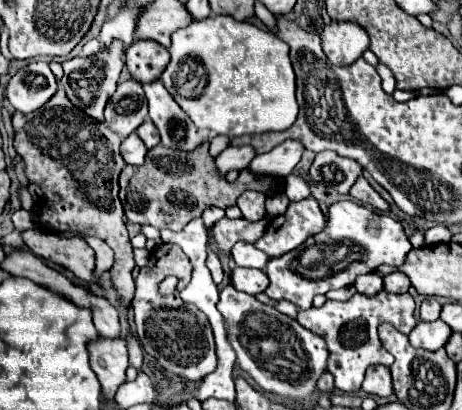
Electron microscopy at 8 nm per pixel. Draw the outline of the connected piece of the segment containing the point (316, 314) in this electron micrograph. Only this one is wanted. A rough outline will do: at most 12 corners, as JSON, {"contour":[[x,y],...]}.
{"contour":[[355,294],[299,310],[327,342],[341,392],[361,390],[369,366],[391,366],[377,328],[409,334],[411,294]]}

